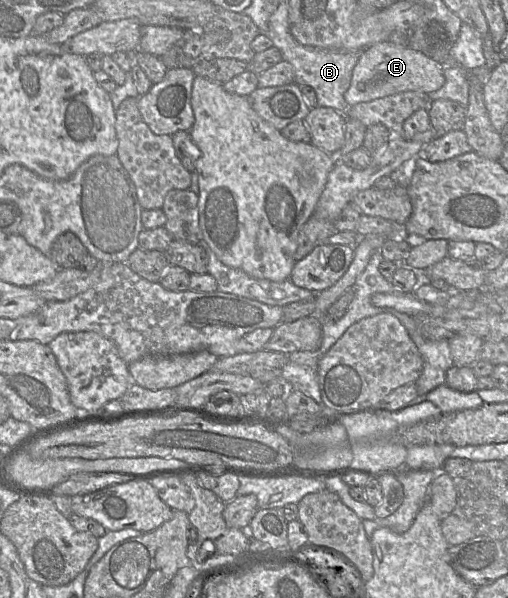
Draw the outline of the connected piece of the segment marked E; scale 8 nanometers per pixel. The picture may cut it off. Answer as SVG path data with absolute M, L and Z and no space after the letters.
M387 40L376 43L361 52L344 99L349 106L353 106L406 91L429 94L440 89L444 83L445 77L441 63L408 46L397 46Z

